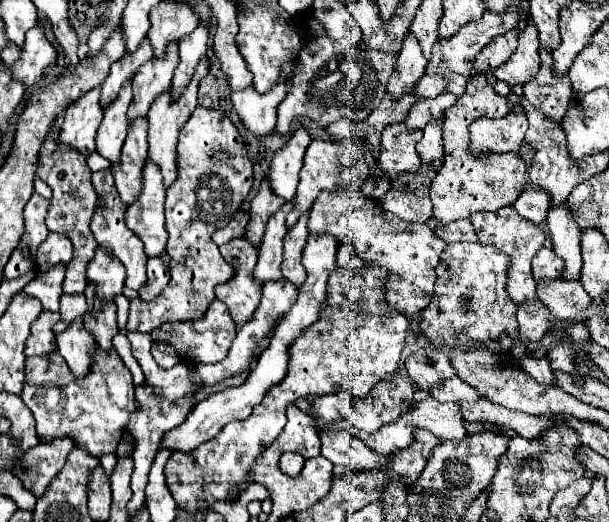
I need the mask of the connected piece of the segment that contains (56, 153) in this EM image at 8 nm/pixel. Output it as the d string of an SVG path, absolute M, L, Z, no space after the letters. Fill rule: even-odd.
M59 119L53 121L51 133L47 133L47 139L43 147L39 149L39 165L37 165L37 175L51 187L53 197L51 197L51 207L45 217L45 225L49 231L63 233L71 239L73 243L73 259L67 263L67 277L63 283L65 293L83 293L87 277L87 261L91 261L95 253L95 237L89 229L93 211L95 211L95 189L91 189L91 171L87 167L87 157L73 149L71 145L59 143Z

